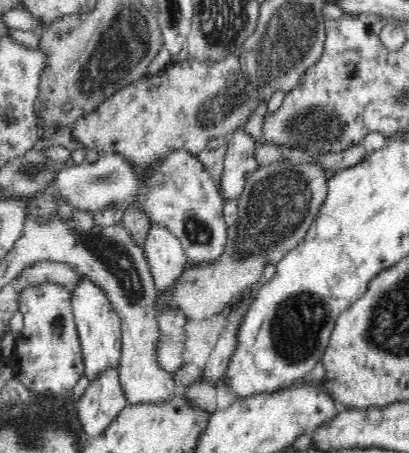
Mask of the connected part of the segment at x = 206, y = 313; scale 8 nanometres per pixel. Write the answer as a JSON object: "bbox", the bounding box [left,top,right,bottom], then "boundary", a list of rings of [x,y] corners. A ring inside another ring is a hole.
{"bbox":[155,161,329,321],"boundary":[[[282,161],[281,163],[272,163],[269,165],[263,165],[258,167],[250,176],[246,179],[246,186],[242,191],[242,194],[238,198],[238,216],[235,223],[228,227],[228,242],[226,244],[225,251],[222,256],[219,256],[215,261],[209,264],[203,264],[197,266],[197,268],[186,268],[183,269],[179,276],[175,278],[173,284],[168,289],[164,289],[162,293],[157,295],[155,300],[155,310],[158,314],[164,314],[166,310],[176,310],[183,312],[183,315],[188,321],[190,320],[203,320],[208,319],[213,314],[226,313],[229,310],[230,305],[235,302],[238,294],[246,295],[252,288],[256,287],[256,284],[260,282],[263,270],[267,264],[274,265],[290,250],[296,248],[298,243],[306,236],[310,225],[314,222],[316,215],[320,212],[322,204],[325,203],[327,195],[329,194],[329,179],[324,173],[325,169],[314,163],[299,163],[291,166],[289,162]]]}

